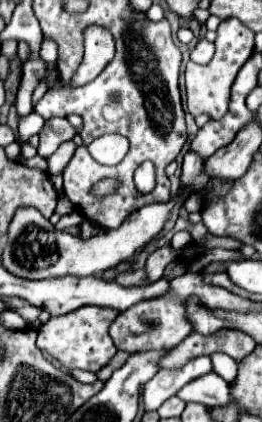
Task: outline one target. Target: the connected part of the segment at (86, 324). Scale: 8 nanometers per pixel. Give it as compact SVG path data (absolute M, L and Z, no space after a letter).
M81 306L69 314L53 316L47 324L39 328L37 346L59 360L67 370L79 368L99 372L117 354L117 348L109 336L109 326L117 318L117 314L117 310L109 310L105 306Z

